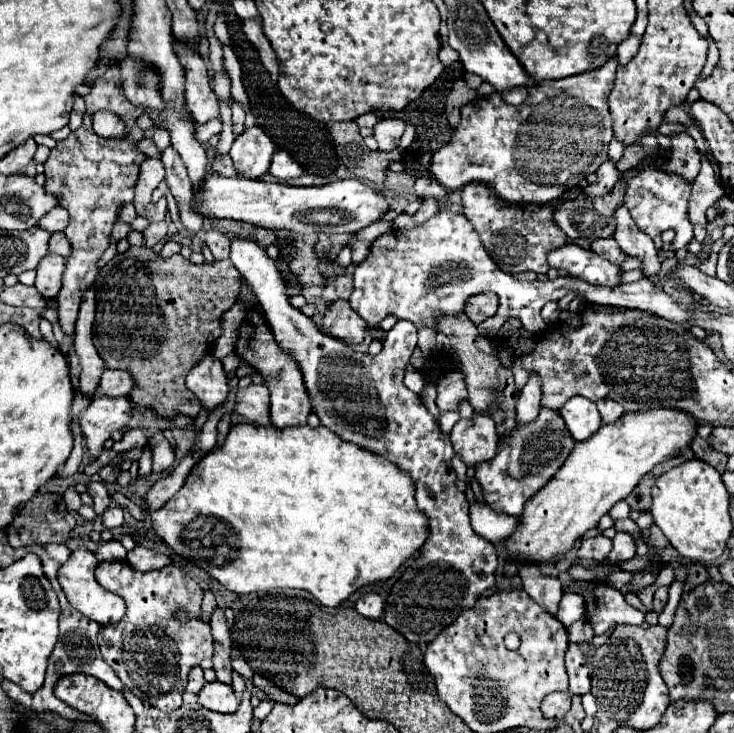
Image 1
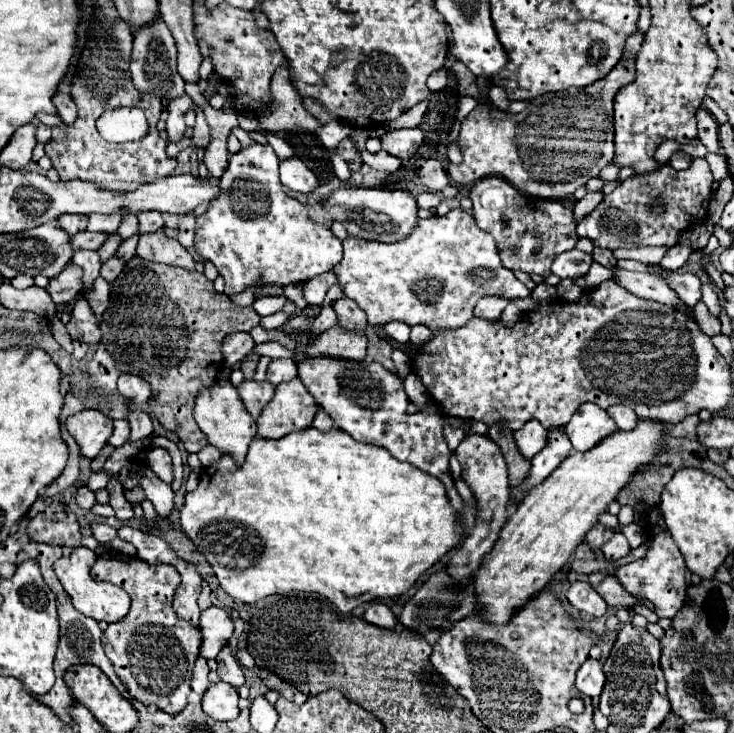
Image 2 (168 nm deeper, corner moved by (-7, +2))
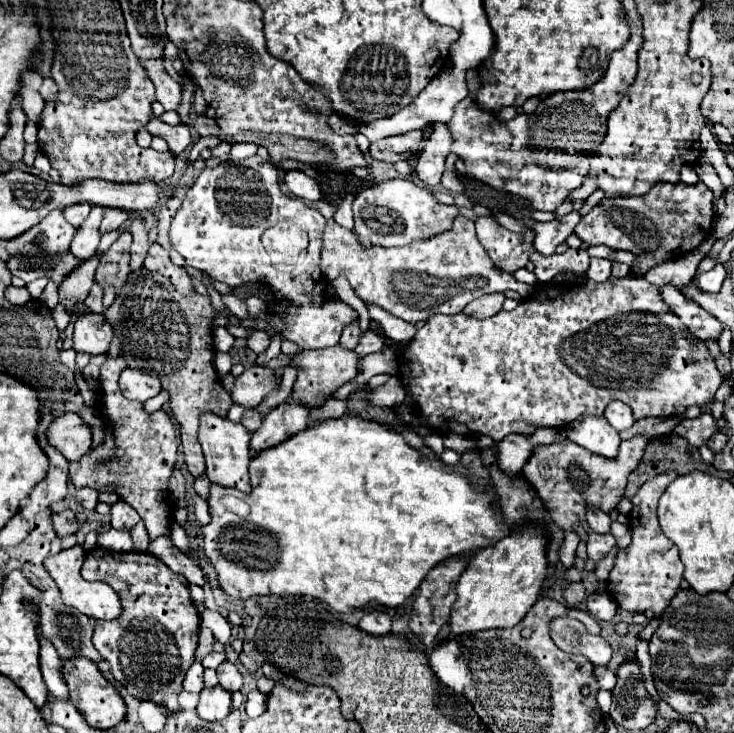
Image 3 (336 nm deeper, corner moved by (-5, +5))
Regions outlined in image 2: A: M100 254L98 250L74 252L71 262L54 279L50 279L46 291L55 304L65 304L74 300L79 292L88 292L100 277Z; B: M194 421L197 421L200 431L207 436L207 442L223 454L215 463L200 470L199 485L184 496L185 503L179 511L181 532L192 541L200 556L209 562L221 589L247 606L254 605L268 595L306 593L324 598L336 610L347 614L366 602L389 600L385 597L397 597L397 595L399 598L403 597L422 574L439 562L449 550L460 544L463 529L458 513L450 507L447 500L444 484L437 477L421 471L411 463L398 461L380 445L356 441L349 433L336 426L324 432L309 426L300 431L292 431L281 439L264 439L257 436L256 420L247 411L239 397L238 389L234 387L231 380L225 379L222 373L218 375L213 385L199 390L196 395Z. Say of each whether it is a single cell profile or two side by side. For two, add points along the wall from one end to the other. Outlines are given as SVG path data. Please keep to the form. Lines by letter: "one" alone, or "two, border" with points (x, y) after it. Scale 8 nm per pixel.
A: two, border (71, 262), (81, 270), (82, 291)
B: two, border (256, 436), (248, 444), (246, 454), (241, 462), (238, 463), (229, 453), (223, 454)

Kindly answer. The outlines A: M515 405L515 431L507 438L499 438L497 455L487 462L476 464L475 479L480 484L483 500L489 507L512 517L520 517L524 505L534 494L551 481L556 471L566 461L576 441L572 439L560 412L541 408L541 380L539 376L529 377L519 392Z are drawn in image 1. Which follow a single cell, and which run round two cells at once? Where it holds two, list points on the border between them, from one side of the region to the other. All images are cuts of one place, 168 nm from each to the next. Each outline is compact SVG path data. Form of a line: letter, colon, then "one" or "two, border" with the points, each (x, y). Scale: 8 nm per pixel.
A: two, border (541, 408), (531, 422), (526, 425), (517, 426)

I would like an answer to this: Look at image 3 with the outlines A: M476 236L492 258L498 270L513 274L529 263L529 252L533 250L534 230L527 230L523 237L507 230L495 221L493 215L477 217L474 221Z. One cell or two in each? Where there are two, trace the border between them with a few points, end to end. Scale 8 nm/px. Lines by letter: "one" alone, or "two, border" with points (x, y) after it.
A: one

